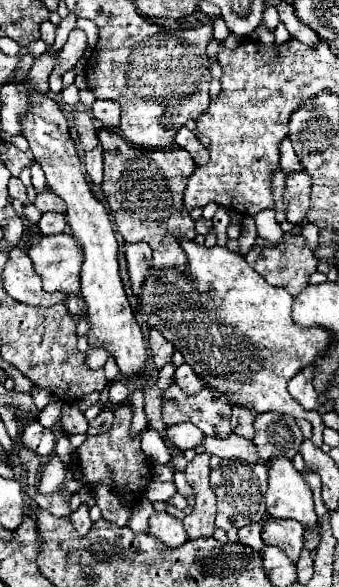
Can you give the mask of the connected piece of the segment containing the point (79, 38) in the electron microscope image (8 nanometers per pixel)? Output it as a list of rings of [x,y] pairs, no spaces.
[[[74,29],[68,35],[68,41],[66,41],[64,49],[58,55],[58,65],[64,65],[64,69],[70,71],[80,61],[80,57],[86,51],[86,47],[88,47],[86,45],[86,33],[82,29]]]

